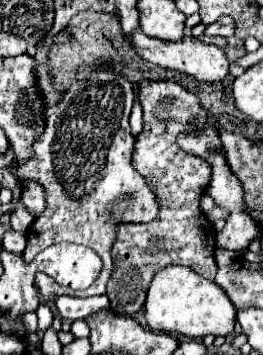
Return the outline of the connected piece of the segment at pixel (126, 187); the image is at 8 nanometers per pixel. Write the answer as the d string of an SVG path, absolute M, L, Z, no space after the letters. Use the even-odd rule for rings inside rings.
M97 67L83 85L71 85L59 105L47 117L47 129L35 143L35 159L19 167L19 177L33 177L45 187L47 209L27 231L27 247L23 259L31 263L35 255L53 243L69 241L87 245L103 259L103 271L97 281L85 291L61 287L51 277L37 273L35 287L43 301L53 303L61 293L89 297L103 295L111 277L111 245L115 241L115 223L119 221L153 221L161 209L159 197L145 185L145 179L135 171L131 157L135 139L129 131L129 115L135 95L133 85L125 75L111 67Z

